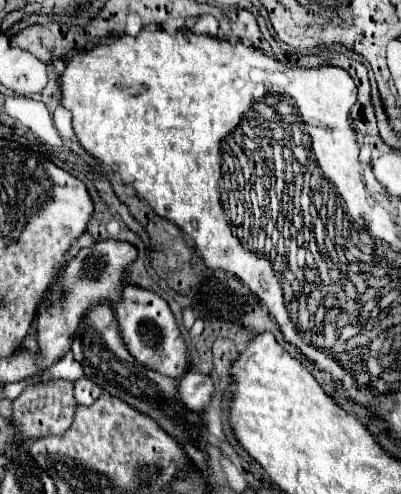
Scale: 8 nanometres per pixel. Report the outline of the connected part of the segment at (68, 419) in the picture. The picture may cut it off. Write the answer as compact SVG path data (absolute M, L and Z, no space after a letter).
M52 380L50 384L40 384L40 386L30 386L26 388L16 400L14 400L14 418L12 422L18 426L18 442L30 442L42 436L66 432L74 420L74 410L76 410L76 398L74 398L74 386L68 380Z

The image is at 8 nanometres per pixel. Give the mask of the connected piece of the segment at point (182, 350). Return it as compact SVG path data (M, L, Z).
M122 286L120 302L112 304L112 312L118 320L122 342L126 350L146 368L162 372L164 376L178 378L182 372L188 370L188 352L186 342L182 338L182 332L174 320L174 314L170 306L154 292L142 290L138 286Z

